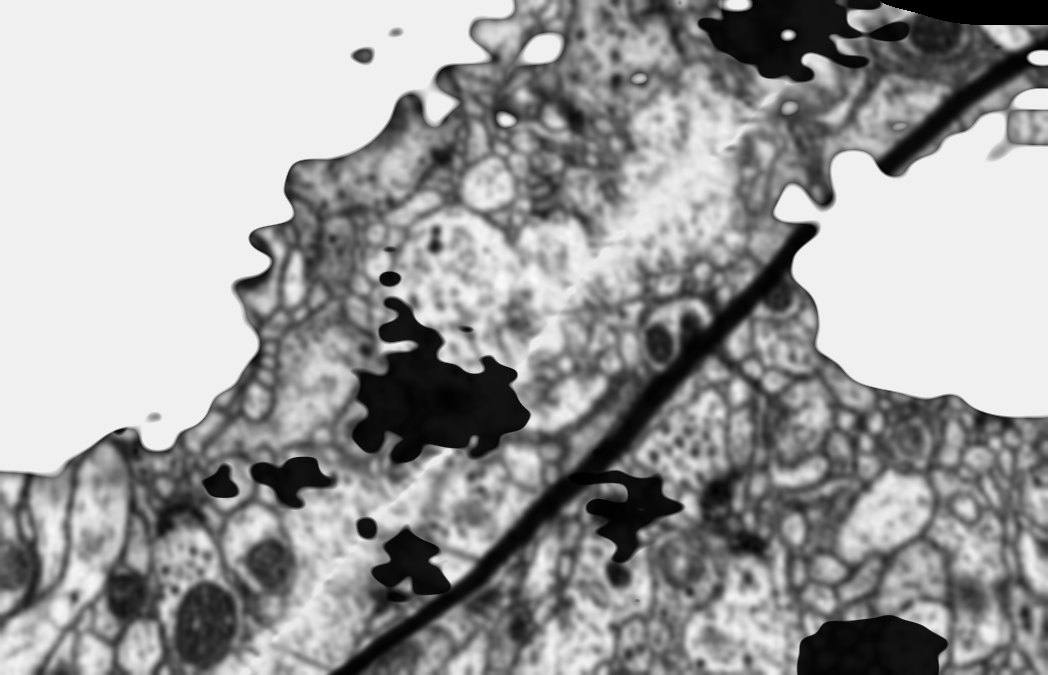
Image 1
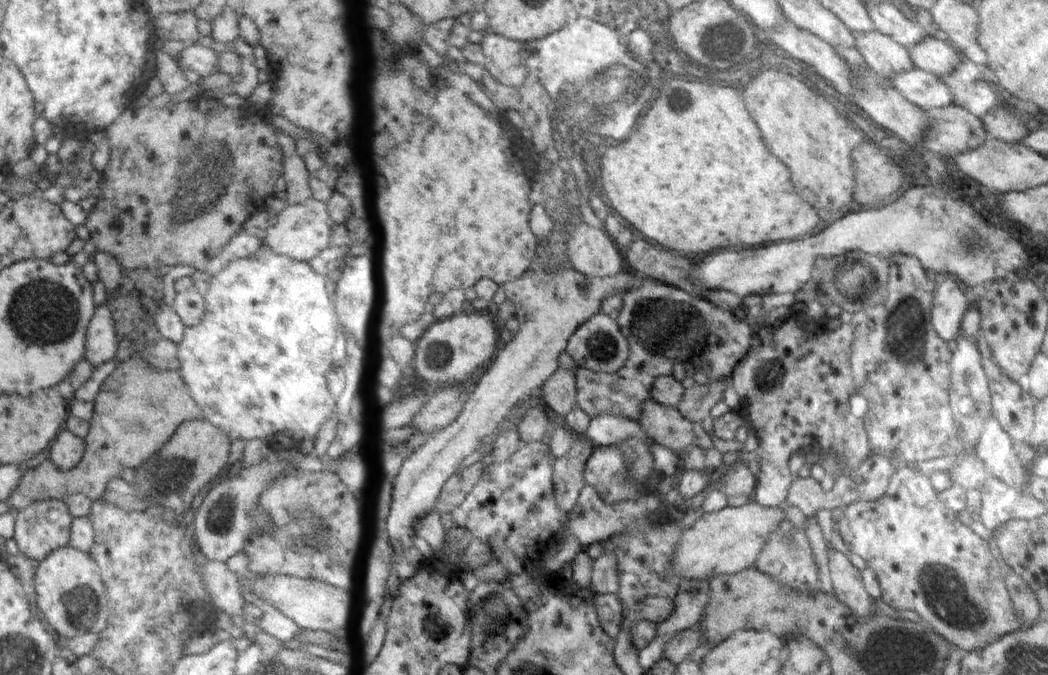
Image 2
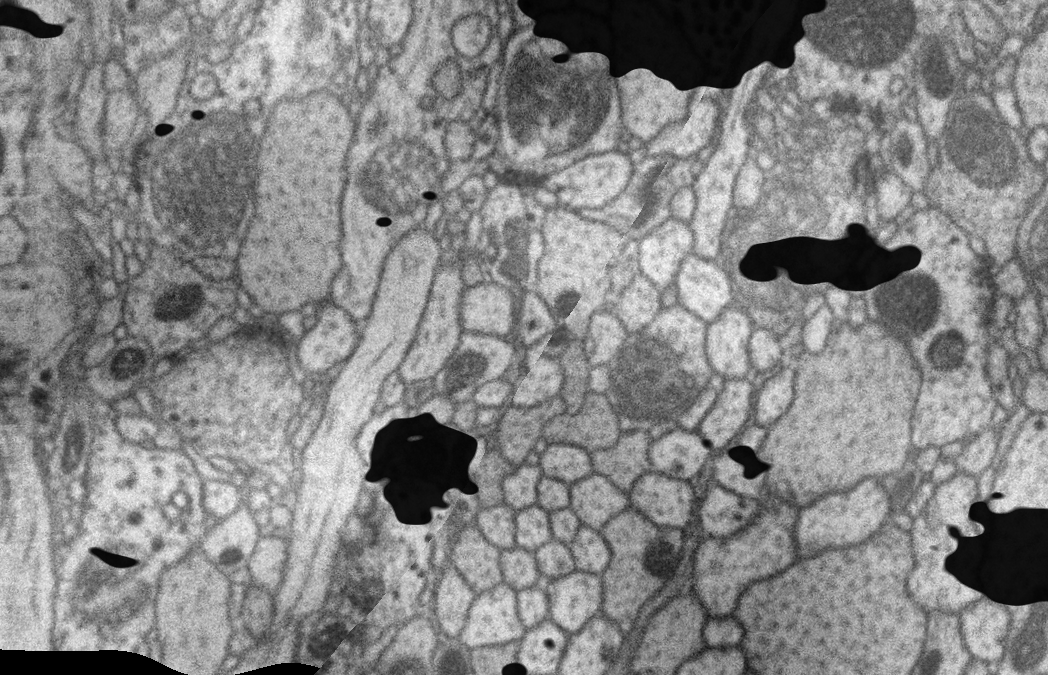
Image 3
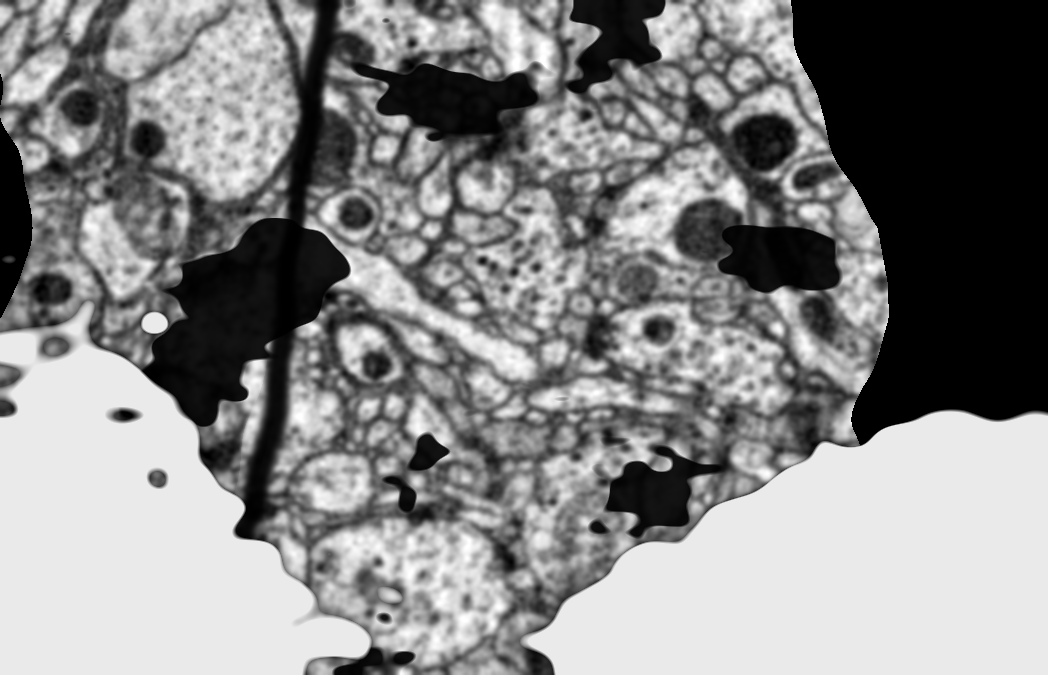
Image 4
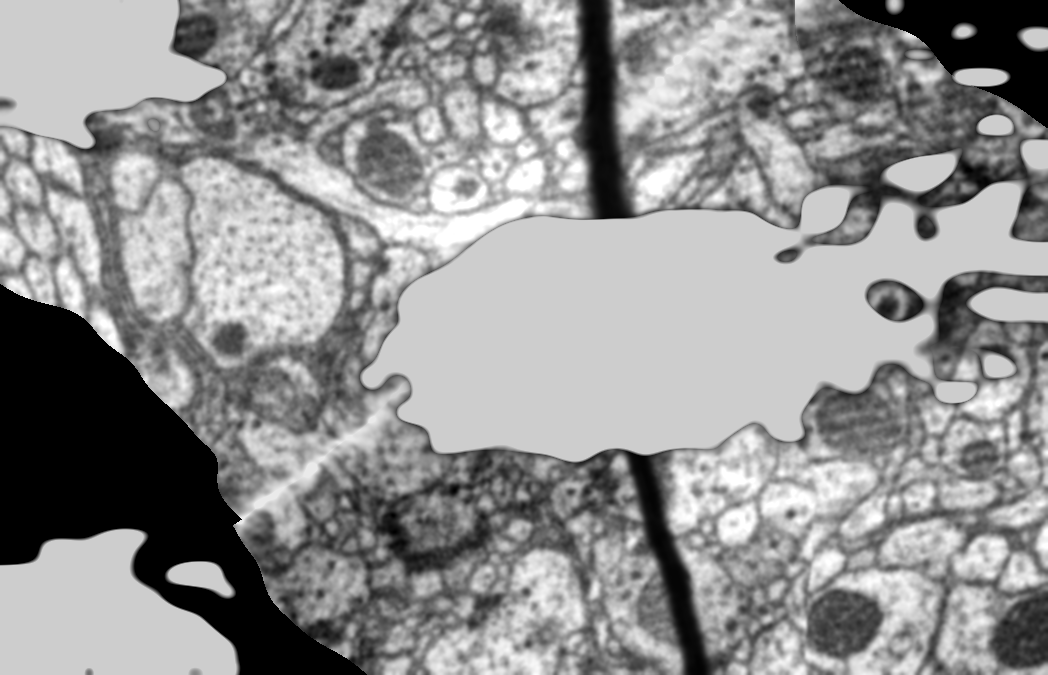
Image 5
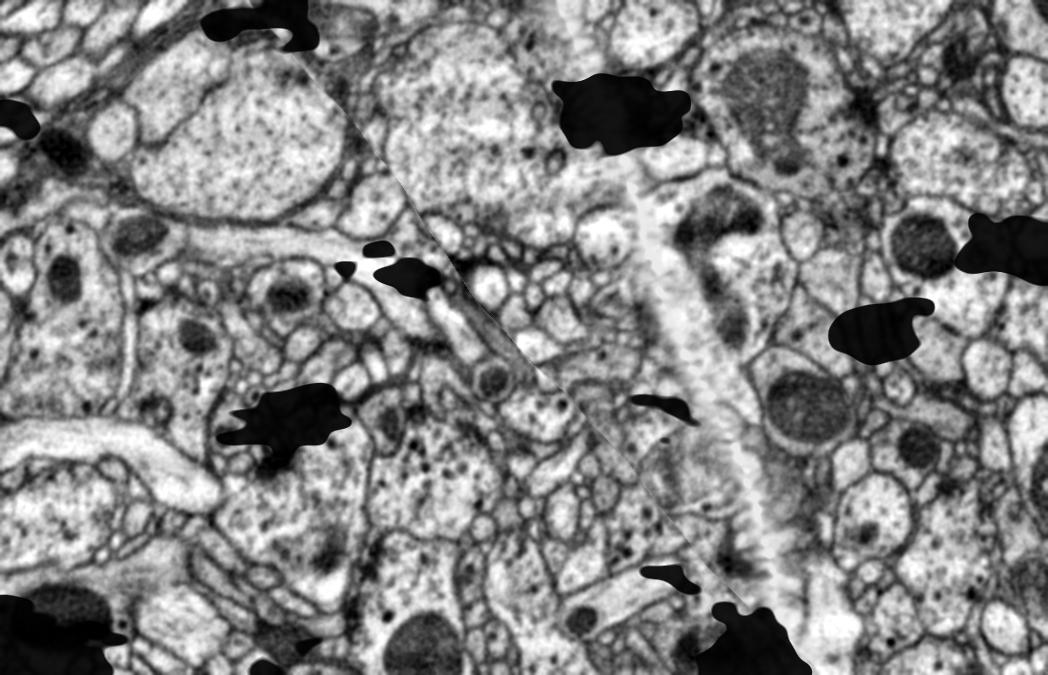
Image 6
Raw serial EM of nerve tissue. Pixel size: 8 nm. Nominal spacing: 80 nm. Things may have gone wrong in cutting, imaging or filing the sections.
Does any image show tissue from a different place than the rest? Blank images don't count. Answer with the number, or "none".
3

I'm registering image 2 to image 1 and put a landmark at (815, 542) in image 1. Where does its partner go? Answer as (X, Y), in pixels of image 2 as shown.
(633, 581)

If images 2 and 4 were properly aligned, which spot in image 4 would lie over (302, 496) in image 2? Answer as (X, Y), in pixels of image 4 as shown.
(554, 527)

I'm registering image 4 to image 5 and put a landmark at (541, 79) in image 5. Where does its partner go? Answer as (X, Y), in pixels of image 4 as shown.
(487, 194)

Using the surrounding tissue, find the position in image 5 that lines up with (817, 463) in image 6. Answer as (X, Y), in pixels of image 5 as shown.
(909, 386)

